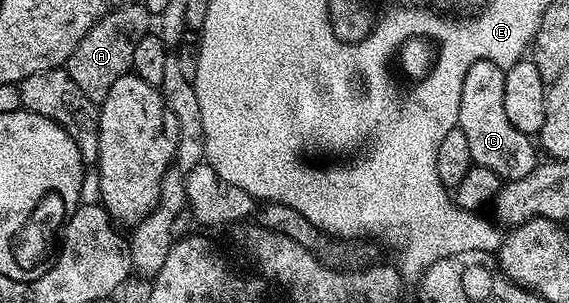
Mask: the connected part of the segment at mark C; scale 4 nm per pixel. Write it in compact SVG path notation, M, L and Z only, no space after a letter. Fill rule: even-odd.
M480 59L467 69L463 77L463 93L459 97L459 117L457 127L467 137L467 146L471 148L471 157L479 167L491 169L503 181L522 179L535 169L539 162L539 151L530 136L519 133L511 125L503 106L503 81L505 68L489 59Z

